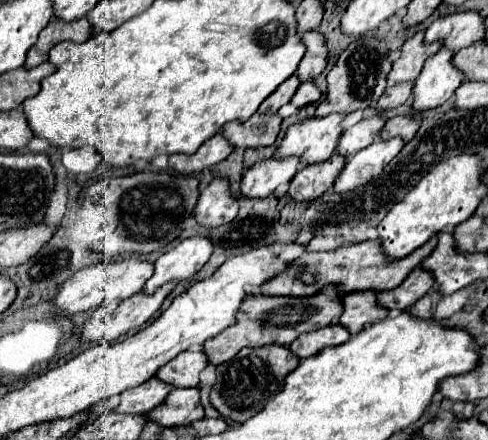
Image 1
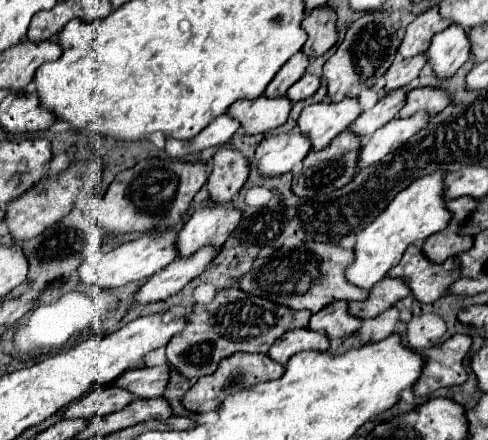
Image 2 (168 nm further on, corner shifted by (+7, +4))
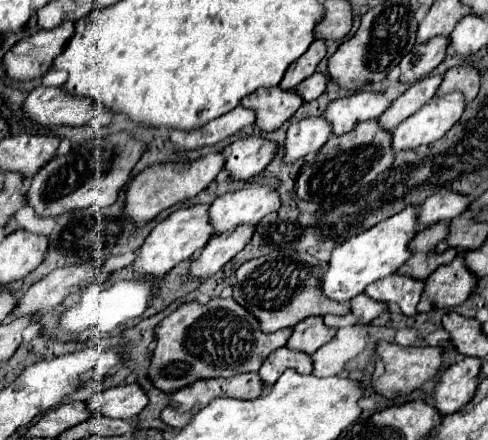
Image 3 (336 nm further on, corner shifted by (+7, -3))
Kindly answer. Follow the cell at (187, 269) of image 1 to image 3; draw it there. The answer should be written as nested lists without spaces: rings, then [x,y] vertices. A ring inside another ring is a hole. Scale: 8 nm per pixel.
[[[246,184],[240,190],[218,196],[208,208],[208,218],[214,234],[222,234],[242,224],[256,226],[266,214],[274,212],[278,206],[280,200],[276,190]]]

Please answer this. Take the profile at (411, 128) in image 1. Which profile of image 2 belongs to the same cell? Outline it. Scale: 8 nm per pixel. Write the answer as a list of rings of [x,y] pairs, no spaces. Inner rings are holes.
[[[436,85],[436,87],[418,87],[418,89],[412,89],[412,91],[408,93],[408,101],[406,101],[406,105],[402,107],[402,111],[398,113],[398,117],[412,117],[414,113],[418,113],[418,111],[422,111],[422,109],[430,111],[432,115],[436,115],[436,113],[440,113],[440,109],[444,109],[444,107],[448,105],[450,99],[452,99],[452,97],[450,97],[446,91],[442,91],[440,85]]]

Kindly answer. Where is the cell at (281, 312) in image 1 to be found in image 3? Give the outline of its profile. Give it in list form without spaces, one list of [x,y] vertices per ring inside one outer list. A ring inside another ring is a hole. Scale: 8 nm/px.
[[[212,298],[208,304],[186,302],[156,328],[158,346],[152,354],[148,376],[162,392],[176,392],[202,378],[224,378],[242,372],[258,372],[262,360],[282,348],[292,328],[272,334],[260,330],[260,320],[234,298]]]

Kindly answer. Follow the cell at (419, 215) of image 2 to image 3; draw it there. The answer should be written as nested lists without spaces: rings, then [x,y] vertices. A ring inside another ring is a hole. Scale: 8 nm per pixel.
[[[408,204],[402,212],[390,216],[390,218],[382,220],[380,224],[372,226],[370,230],[342,242],[332,252],[330,268],[324,274],[324,280],[322,280],[324,294],[328,294],[328,298],[338,300],[338,302],[350,302],[352,298],[362,294],[368,284],[394,274],[400,268],[400,264],[404,264],[408,258],[412,258],[414,252],[410,250],[410,240],[418,232],[418,228],[416,228],[418,210],[420,208],[416,204]]]

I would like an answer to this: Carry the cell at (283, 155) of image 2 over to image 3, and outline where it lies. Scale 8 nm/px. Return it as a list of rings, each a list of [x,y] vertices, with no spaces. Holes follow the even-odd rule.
[[[322,116],[290,124],[282,148],[282,162],[292,164],[300,158],[316,154],[330,138],[330,134],[332,130],[328,128],[328,122]]]

